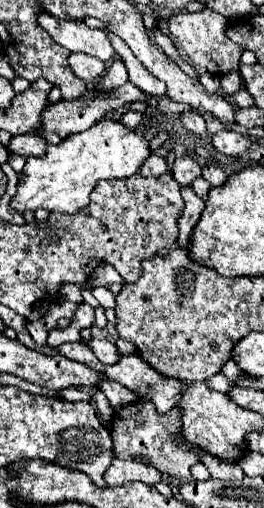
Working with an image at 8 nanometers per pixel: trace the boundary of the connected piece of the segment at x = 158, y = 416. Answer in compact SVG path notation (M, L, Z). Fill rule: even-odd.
M139 399L131 405L123 405L115 409L111 419L111 441L113 441L113 457L119 459L147 459L155 469L163 475L177 477L181 481L191 481L189 469L201 461L199 447L191 445L183 437L183 423L181 423L181 409L173 407L167 413L159 413L149 399Z

